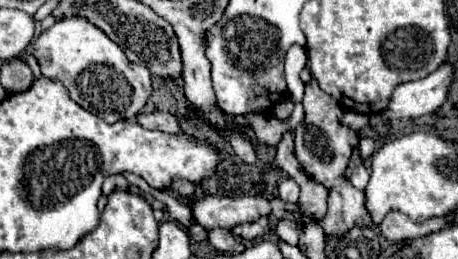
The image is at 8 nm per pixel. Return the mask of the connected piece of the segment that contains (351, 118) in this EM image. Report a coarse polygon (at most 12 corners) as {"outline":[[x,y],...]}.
{"outline":[[347,112],[343,124],[359,132],[369,124],[367,114]]}

